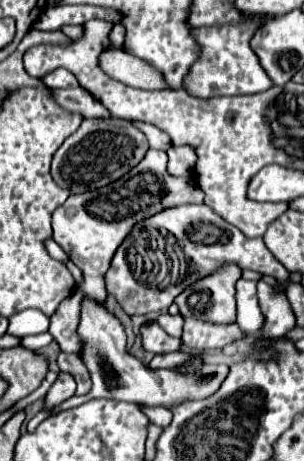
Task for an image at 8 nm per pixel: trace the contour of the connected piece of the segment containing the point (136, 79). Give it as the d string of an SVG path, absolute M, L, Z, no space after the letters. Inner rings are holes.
M119 23L111 29L111 47L115 49L107 49L99 55L99 63L101 63L101 69L129 85L129 87L137 87L137 89L161 89L161 75L157 75L157 71L153 71L151 67L147 67L147 63L141 63L141 59L133 59L131 55L125 55L125 51L121 51L121 45L123 45L125 38L125 29L119 27Z

